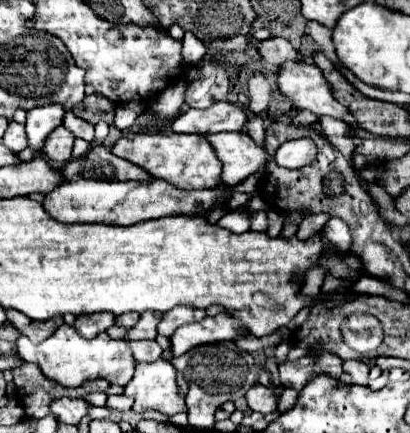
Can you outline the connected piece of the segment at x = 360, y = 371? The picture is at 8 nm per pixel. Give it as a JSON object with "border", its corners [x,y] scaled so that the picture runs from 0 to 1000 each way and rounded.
{"border":[[[837,834],[837,852],[841,861],[856,866],[856,880],[871,885],[871,889],[895,889],[900,880],[900,843],[885,838],[885,834]]]}

